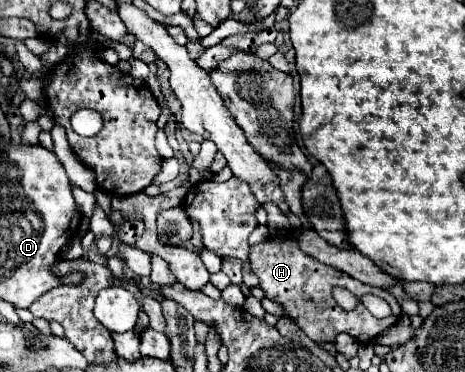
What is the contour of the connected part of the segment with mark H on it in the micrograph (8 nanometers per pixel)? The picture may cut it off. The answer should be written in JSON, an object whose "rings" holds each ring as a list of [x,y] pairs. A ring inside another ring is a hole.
{"rings":[[[293,233],[271,235],[263,243],[253,245],[251,253],[249,253],[249,263],[251,263],[251,269],[255,271],[255,275],[259,277],[259,287],[265,291],[265,295],[269,299],[281,303],[283,309],[285,309],[285,315],[291,317],[305,331],[305,335],[309,339],[313,339],[313,341],[333,343],[339,333],[349,333],[357,341],[369,343],[369,341],[373,341],[375,335],[379,335],[381,331],[385,331],[391,325],[395,325],[399,321],[401,313],[403,313],[401,305],[397,303],[397,299],[387,289],[377,289],[377,287],[369,287],[365,283],[359,283],[357,279],[351,279],[349,275],[341,273],[339,269],[327,267],[321,261],[317,261],[315,257],[303,253],[299,243],[295,241]],[[333,285],[345,287],[357,297],[361,297],[365,293],[373,293],[377,297],[387,299],[387,303],[393,307],[391,317],[377,319],[361,303],[353,311],[341,309],[335,303],[335,299],[331,297],[331,287]]]}

